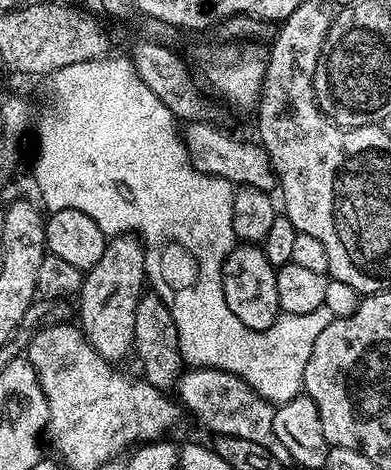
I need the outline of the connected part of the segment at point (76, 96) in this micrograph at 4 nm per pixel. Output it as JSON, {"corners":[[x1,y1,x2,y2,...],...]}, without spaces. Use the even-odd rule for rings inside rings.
{"corners":[[125,55,93,60,92,62,76,62,76,66,64,66,64,70,51,72,46,84,46,100,50,105,47,106,36,120,36,132,38,128,38,157,34,160,34,184,38,187,38,192,42,195,41,203,45,205,50,212,71,208,72,210,81,210,83,214,88,214,96,226,106,237,125,236,130,233,137,234,146,251,146,274,148,284,153,291,158,293,168,310,172,310,172,322,176,322,178,331,178,345,182,351,182,359,190,368,215,368,236,374,256,394,260,394,265,400,277,406,288,402,292,398,303,395,304,389,304,366,308,366,308,358,312,358,312,346,316,346,316,338,320,338,324,326,328,326,336,319,336,312,330,309,330,306,323,306,312,310,310,314,286,314,279,313,278,320,268,330,257,332,248,330,232,310,228,310,228,302,224,298,224,286,222,285,222,264,226,261,226,256,236,246,236,237,232,230,232,202,236,191,235,185,229,184,224,178,219,176,209,176,206,172,201,172,191,161,188,150,182,142,180,135,179,121,175,120,168,106,144,86,140,74,136,74,136,66]]}

